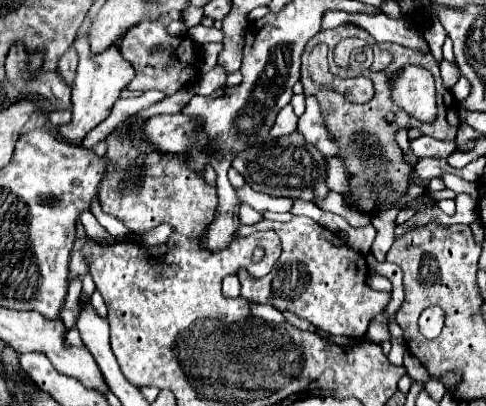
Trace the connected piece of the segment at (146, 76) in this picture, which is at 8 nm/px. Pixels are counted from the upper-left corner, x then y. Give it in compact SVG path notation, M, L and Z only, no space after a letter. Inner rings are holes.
M142 21L142 25L134 25L134 29L130 29L130 33L126 33L126 37L122 39L120 51L122 51L122 57L126 57L136 69L136 77L128 85L130 91L156 89L156 91L162 91L166 97L172 97L182 87L194 83L199 77L200 61L196 61L198 49L192 45L192 39L186 35L170 37L166 33L166 27L160 21ZM154 45L162 45L164 49L152 55L150 49Z

